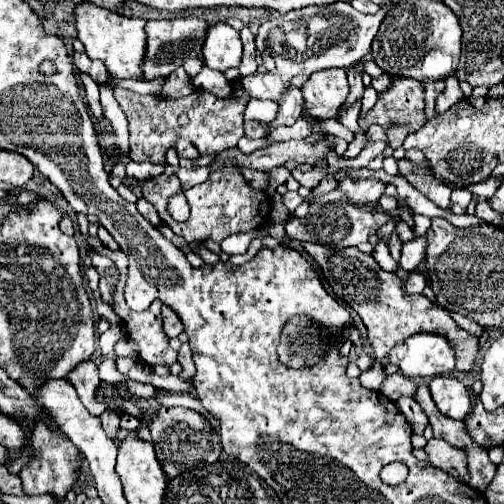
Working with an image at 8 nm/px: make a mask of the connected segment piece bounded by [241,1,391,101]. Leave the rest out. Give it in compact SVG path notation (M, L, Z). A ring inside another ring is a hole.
M337 1L323 7L311 5L295 9L291 13L265 21L259 27L255 43L257 47L261 47L261 51L273 53L275 69L265 75L253 73L249 77L243 77L241 85L251 97L279 101L279 97L287 91L289 85L301 87L309 79L309 75L319 69L331 69L331 67L347 69L353 63L359 63L371 51L371 41L379 29L381 19L389 9L391 5L379 9L379 13L375 15L365 15L355 11L351 3Z

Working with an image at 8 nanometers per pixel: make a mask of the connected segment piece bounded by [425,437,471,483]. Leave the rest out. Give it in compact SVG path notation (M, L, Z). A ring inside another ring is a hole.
M429 439L425 453L429 455L429 463L445 473L451 473L451 477L455 477L457 481L469 483L469 469L467 469L467 451L465 449L457 449L451 443L443 441L443 439Z

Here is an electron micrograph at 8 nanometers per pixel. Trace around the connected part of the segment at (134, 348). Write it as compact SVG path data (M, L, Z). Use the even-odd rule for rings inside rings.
M123 337L117 341L114 352L117 357L138 357L139 347L129 337Z

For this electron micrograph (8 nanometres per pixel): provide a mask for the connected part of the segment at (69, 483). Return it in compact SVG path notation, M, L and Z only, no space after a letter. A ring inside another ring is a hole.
M43 419L35 421L35 431L29 437L29 451L33 455L33 461L27 461L19 471L25 495L51 493L57 503L61 503L79 481L81 453L75 449L75 445L71 445L71 441L67 441L67 437L63 437L61 429L49 427L49 423L45 423Z

